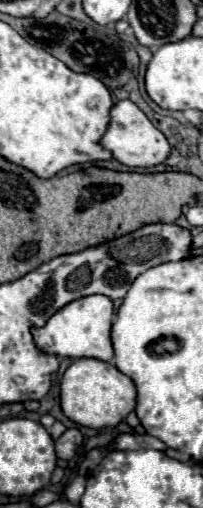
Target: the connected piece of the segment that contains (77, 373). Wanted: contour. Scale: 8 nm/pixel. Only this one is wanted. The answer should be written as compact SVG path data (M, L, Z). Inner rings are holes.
M79 358L63 374L61 408L63 408L63 414L79 426L115 428L127 418L127 414L135 410L135 384L129 376L121 374L109 362Z

